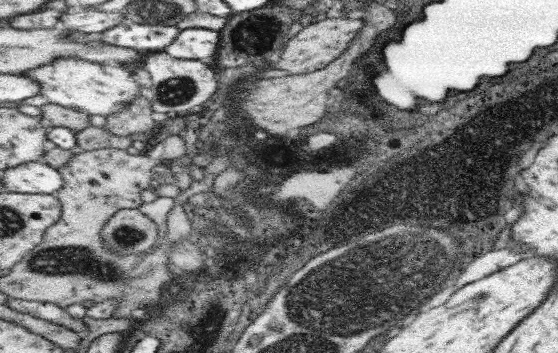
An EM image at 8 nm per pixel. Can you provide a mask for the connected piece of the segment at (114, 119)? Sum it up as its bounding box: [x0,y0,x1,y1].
[105,95,161,137]

